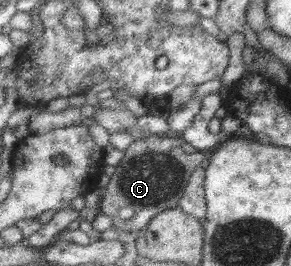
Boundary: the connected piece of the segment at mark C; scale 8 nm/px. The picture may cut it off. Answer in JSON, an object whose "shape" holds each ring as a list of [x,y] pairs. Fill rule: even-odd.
{"shape":[[[150,133],[130,147],[116,167],[109,189],[102,193],[100,211],[115,219],[114,227],[139,233],[163,211],[180,207],[193,171],[211,159],[211,153],[187,153],[185,142],[178,134]]]}

